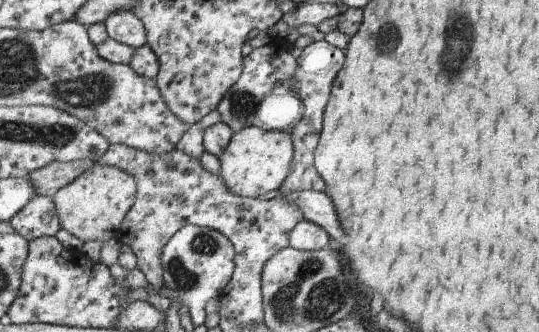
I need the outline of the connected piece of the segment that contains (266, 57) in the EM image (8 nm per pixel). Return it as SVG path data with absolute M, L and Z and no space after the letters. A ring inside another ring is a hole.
M272 40L266 46L253 49L246 56L245 69L239 83L231 88L222 104L219 104L220 122L226 123L234 134L248 127L291 133L303 119L306 107L292 86L298 57L295 53L291 54L289 48L279 44Z

